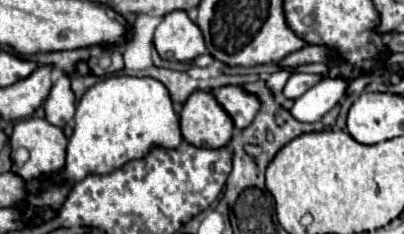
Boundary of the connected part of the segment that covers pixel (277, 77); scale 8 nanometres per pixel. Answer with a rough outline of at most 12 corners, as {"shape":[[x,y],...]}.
{"shape":[[284,68],[272,72],[268,78],[270,90],[280,94],[290,72]]}

